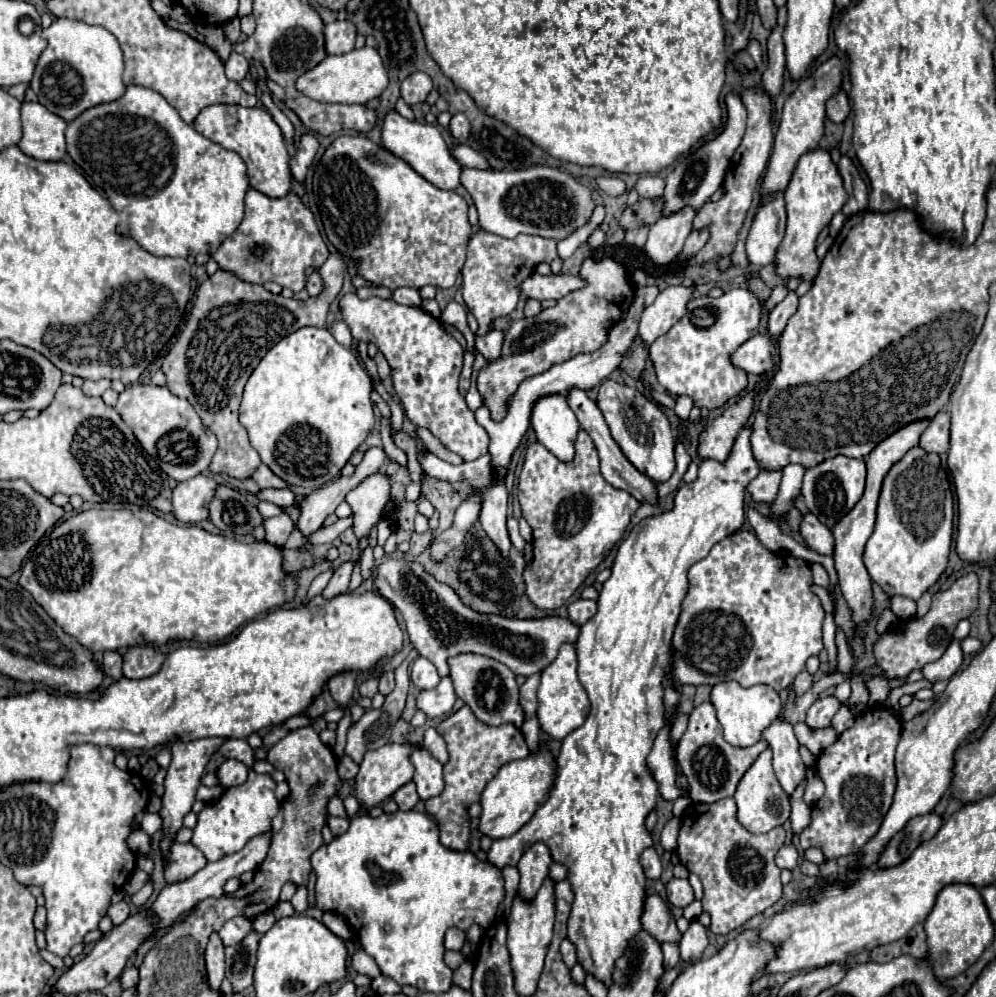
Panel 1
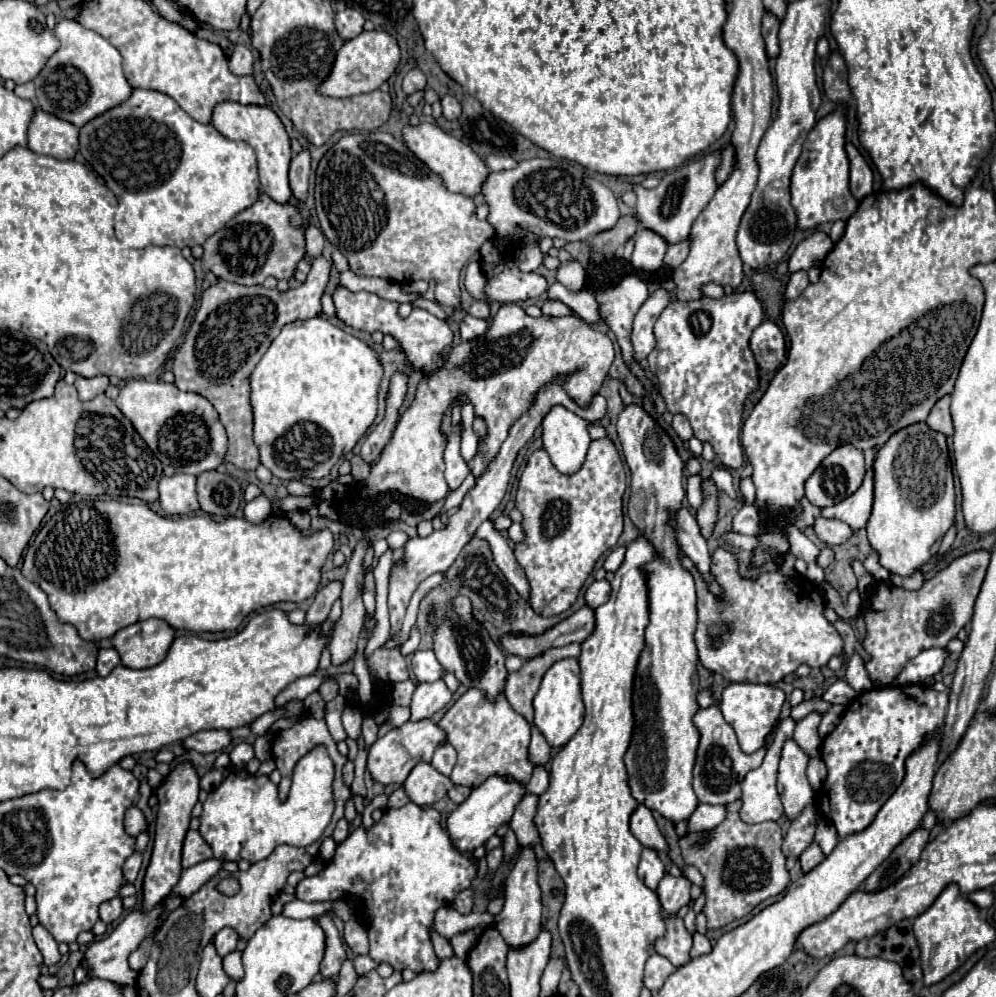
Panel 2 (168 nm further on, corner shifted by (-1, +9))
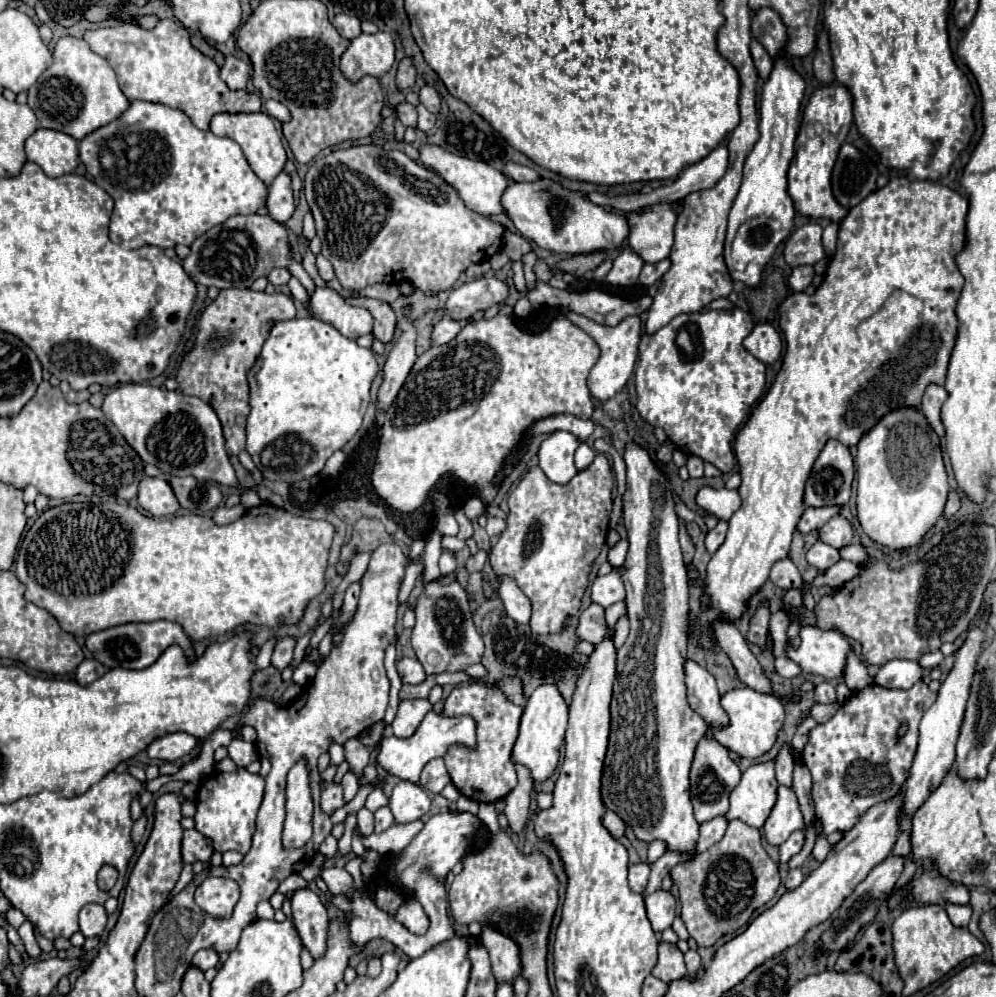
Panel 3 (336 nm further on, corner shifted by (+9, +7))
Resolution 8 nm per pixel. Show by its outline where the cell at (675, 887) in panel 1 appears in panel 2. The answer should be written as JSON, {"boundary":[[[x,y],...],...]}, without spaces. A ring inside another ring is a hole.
{"boundary":[[[665,874],[657,888],[657,896],[667,914],[677,914],[677,910],[681,906],[689,904],[689,900],[691,900],[689,892],[691,892],[691,882],[685,876],[675,878],[671,874]]]}

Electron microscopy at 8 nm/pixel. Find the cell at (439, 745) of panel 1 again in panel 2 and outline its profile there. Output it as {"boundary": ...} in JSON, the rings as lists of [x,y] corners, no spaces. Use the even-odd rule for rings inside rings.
{"boundary":[[[445,742],[445,744],[441,744],[441,746],[435,750],[431,764],[433,764],[441,774],[449,776],[451,770],[453,770],[453,766],[455,766],[455,760],[457,760],[457,752],[455,752],[455,748],[453,748],[451,744]]]}

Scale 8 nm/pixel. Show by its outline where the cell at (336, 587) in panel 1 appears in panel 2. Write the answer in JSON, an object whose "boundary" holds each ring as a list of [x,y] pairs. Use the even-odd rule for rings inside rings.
{"boundary":[[[331,580],[315,594],[315,600],[307,610],[307,618],[305,618],[307,624],[321,624],[323,620],[327,620],[333,602],[341,596],[341,586],[343,584],[339,580]]]}

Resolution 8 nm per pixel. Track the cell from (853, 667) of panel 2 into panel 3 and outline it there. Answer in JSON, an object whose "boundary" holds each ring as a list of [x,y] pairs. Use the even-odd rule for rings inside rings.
{"boundary":[[[851,652],[849,658],[847,658],[847,668],[845,668],[845,684],[853,690],[853,692],[859,692],[863,690],[865,686],[873,684],[873,678],[869,676],[865,664]]]}

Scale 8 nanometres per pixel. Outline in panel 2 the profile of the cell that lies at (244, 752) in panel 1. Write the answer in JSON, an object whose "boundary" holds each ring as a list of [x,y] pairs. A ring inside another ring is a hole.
{"boundary":[[[203,730],[203,732],[197,732],[189,738],[183,740],[183,744],[187,748],[193,748],[197,752],[223,752],[229,744],[231,744],[231,732],[229,730]]]}

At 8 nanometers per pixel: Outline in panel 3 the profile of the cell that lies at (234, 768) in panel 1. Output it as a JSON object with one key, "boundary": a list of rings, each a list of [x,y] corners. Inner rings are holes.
{"boundary":[[[233,738],[231,744],[227,746],[229,748],[229,758],[237,764],[237,766],[249,766],[253,760],[259,758],[257,754],[257,748],[249,742],[245,742],[243,738]]]}

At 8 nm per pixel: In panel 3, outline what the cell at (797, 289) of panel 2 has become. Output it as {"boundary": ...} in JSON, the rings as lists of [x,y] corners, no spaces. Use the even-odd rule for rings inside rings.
{"boundary":[[[797,266],[793,268],[793,274],[789,278],[789,286],[795,290],[795,292],[803,292],[811,280],[813,280],[813,266]]]}

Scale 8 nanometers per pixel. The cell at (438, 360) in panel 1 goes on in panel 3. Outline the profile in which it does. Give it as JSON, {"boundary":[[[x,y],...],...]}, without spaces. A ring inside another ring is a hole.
{"boundary":[[[315,288],[309,300],[309,314],[333,324],[343,336],[357,340],[373,328],[373,316],[367,308],[351,306],[333,288]]]}

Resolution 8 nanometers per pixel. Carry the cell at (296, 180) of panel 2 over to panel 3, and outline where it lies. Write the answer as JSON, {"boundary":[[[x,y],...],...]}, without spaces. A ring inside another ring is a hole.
{"boundary":[[[281,172],[271,184],[265,208],[267,208],[267,216],[279,224],[285,224],[293,216],[295,204],[293,204],[293,192],[291,192],[291,178],[287,172]]]}

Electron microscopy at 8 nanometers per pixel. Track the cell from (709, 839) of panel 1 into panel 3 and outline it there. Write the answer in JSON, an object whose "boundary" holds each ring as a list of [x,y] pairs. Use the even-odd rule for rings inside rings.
{"boundary":[[[731,820],[723,840],[691,862],[677,864],[671,876],[679,888],[681,920],[695,942],[705,948],[713,946],[723,936],[737,934],[741,926],[747,926],[753,914],[775,896],[781,884],[779,868],[767,856],[759,830],[741,820]]]}

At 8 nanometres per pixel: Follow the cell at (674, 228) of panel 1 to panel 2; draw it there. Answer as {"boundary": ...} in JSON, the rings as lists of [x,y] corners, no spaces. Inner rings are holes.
{"boundary":[[[639,228],[635,236],[635,250],[631,256],[631,264],[637,270],[653,272],[663,266],[665,252],[669,248],[669,242],[663,236],[657,236],[657,232],[649,228]]]}

